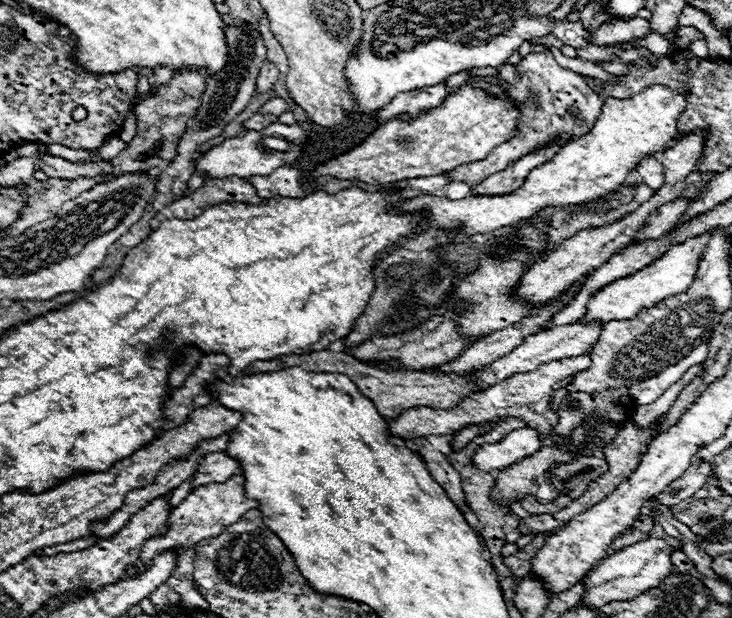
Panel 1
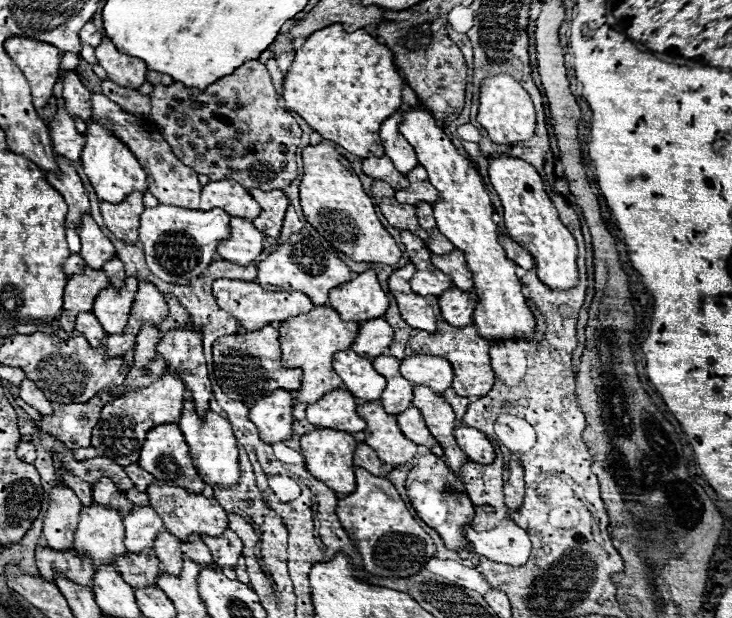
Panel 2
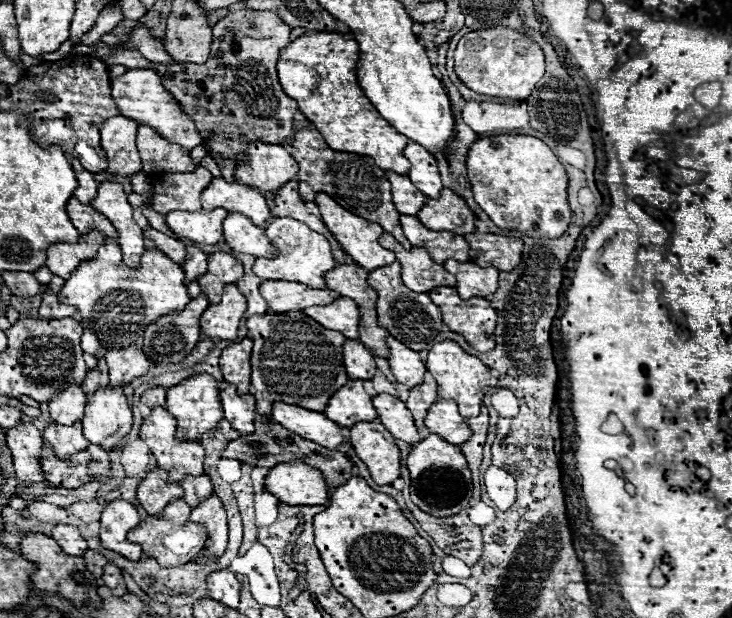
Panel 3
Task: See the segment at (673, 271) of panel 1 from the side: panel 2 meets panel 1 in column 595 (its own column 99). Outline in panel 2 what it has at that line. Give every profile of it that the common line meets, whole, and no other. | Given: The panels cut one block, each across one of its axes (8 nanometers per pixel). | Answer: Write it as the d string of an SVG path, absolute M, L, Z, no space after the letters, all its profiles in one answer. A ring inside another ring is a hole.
M126 278L124 288L114 290L112 286L108 286L108 290L104 290L100 298L96 298L92 312L96 314L96 318L100 320L102 328L108 334L124 332L124 326L130 316L130 308L136 298L136 290L138 290L136 278Z

